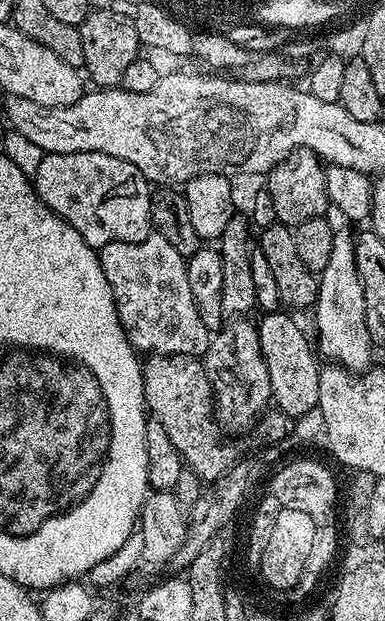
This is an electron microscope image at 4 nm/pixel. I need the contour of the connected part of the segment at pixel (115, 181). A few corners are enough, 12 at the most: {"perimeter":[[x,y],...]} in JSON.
{"perimeter":[[45,154],[38,197],[94,248],[153,233],[126,160]]}

